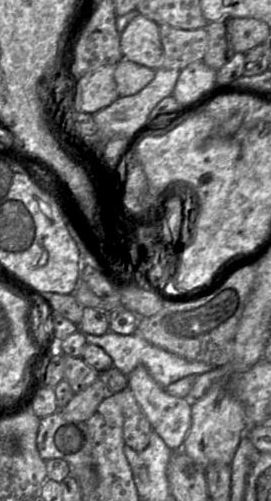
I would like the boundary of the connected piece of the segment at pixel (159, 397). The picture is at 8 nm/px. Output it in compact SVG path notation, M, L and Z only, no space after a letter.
M138 365L128 375L128 388L150 422L152 430L163 439L171 450L181 449L191 427L191 400L167 393L165 388L155 382L143 365Z

